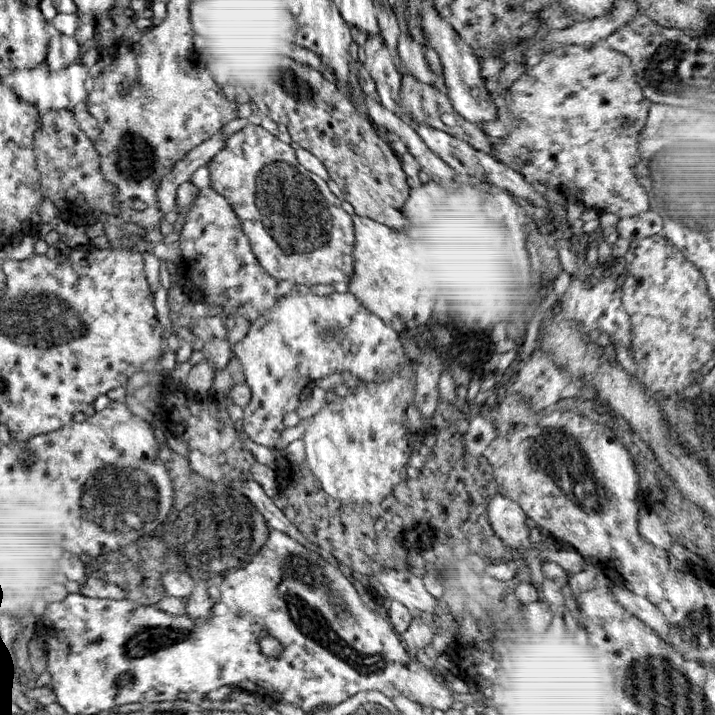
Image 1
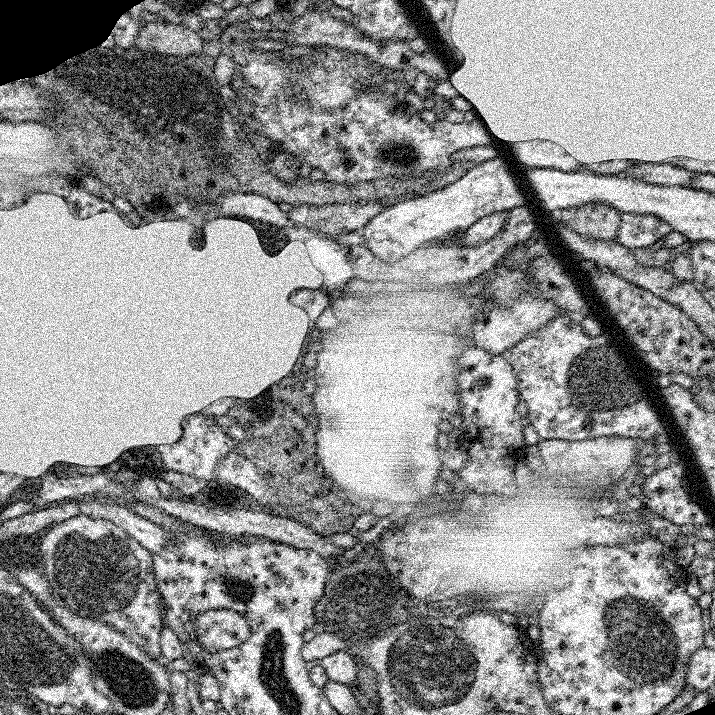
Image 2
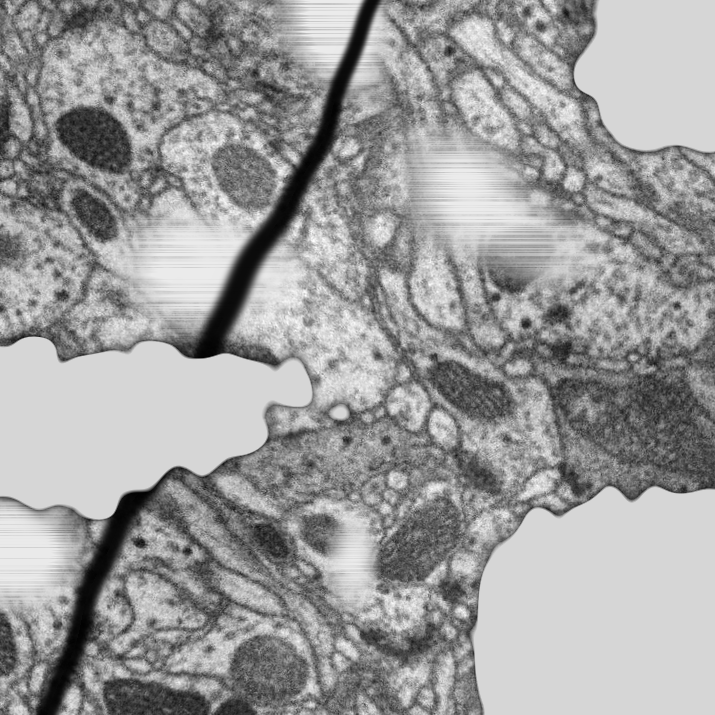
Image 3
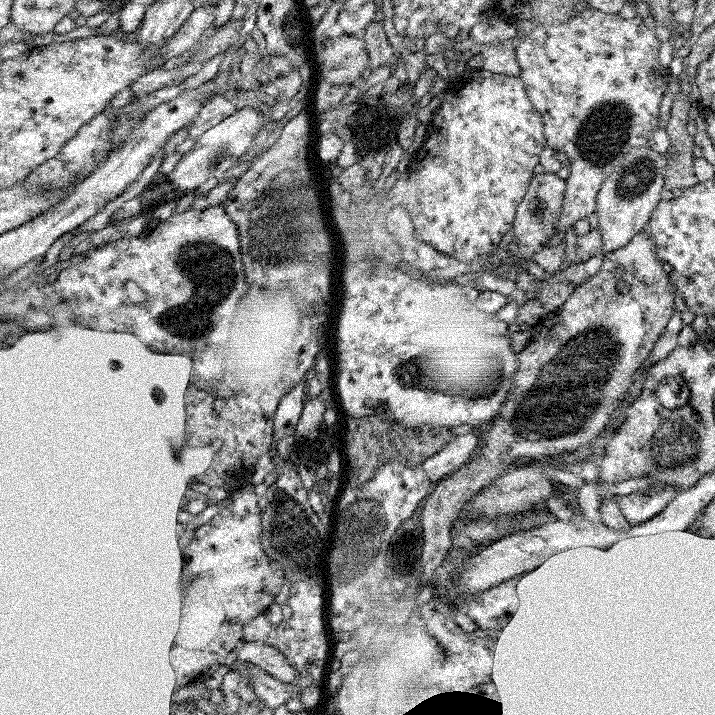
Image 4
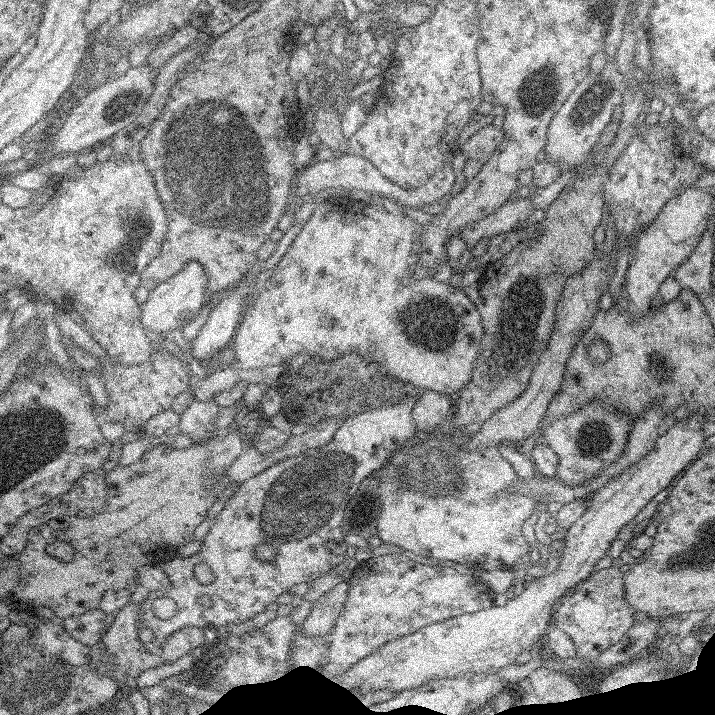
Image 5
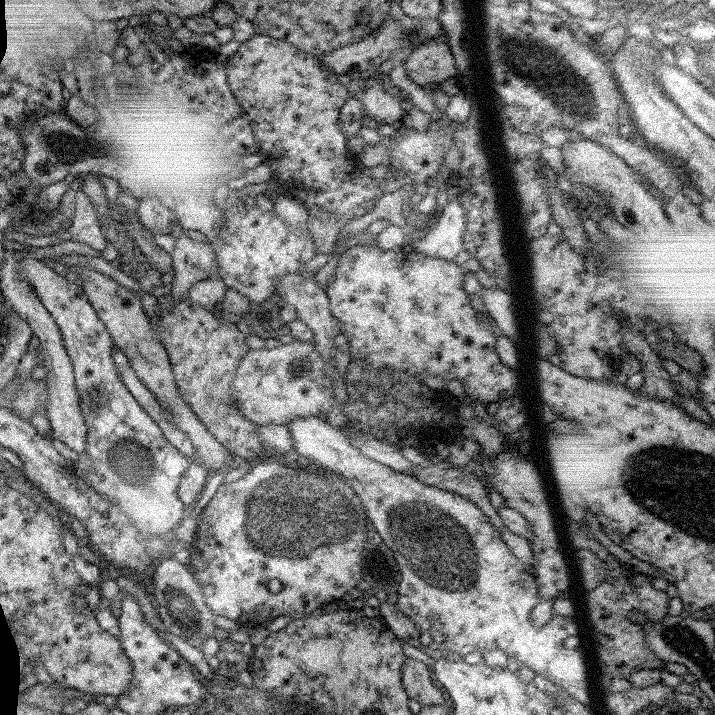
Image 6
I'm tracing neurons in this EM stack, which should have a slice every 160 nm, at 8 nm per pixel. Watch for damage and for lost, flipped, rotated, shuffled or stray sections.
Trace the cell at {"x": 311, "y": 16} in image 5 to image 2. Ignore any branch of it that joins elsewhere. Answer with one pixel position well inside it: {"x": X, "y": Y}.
{"x": 594, "y": 221}

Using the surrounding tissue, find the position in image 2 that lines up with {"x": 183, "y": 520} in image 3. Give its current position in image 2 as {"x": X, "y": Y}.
{"x": 275, "y": 565}

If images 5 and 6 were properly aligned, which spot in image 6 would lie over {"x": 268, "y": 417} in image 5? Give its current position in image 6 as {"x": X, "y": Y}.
{"x": 477, "y": 454}

